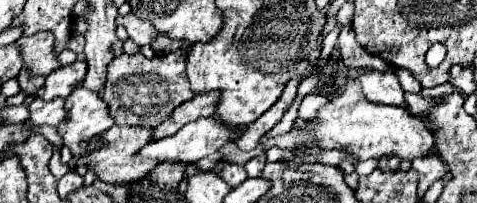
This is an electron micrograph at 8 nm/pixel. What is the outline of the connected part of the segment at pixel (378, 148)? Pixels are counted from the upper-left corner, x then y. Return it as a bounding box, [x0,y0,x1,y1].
[262,66,434,162]

